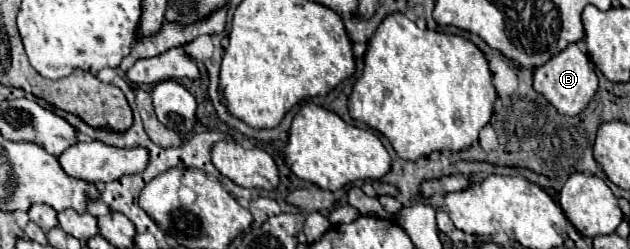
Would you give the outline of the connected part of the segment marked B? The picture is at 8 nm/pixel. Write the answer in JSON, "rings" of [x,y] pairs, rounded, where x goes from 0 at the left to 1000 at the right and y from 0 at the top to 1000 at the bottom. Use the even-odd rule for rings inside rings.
{"rings":[[[905,177],[889,217],[876,225],[863,265],[848,281],[848,361],[860,378],[889,458],[914,466],[943,394],[949,361],[949,313],[943,297],[943,265],[937,233],[927,209],[921,209],[914,177]]]}

